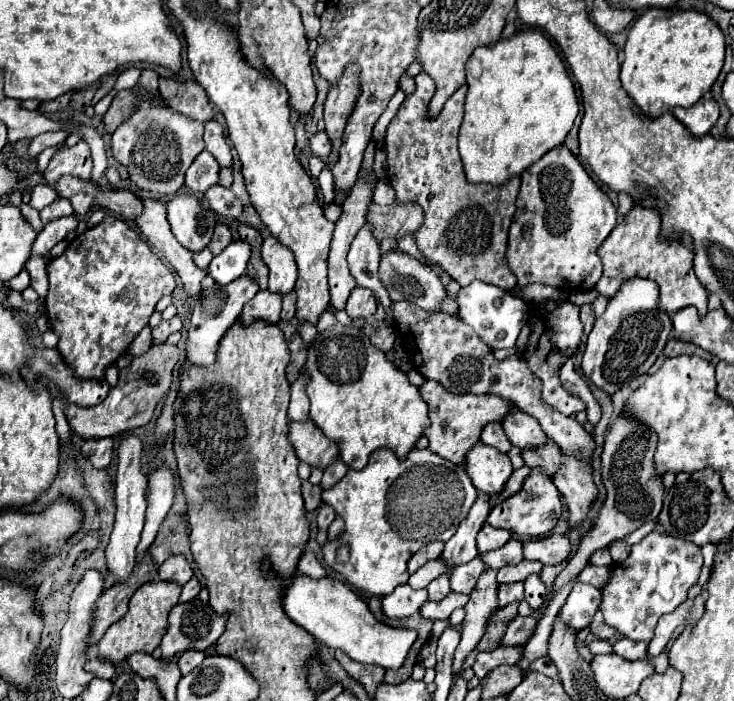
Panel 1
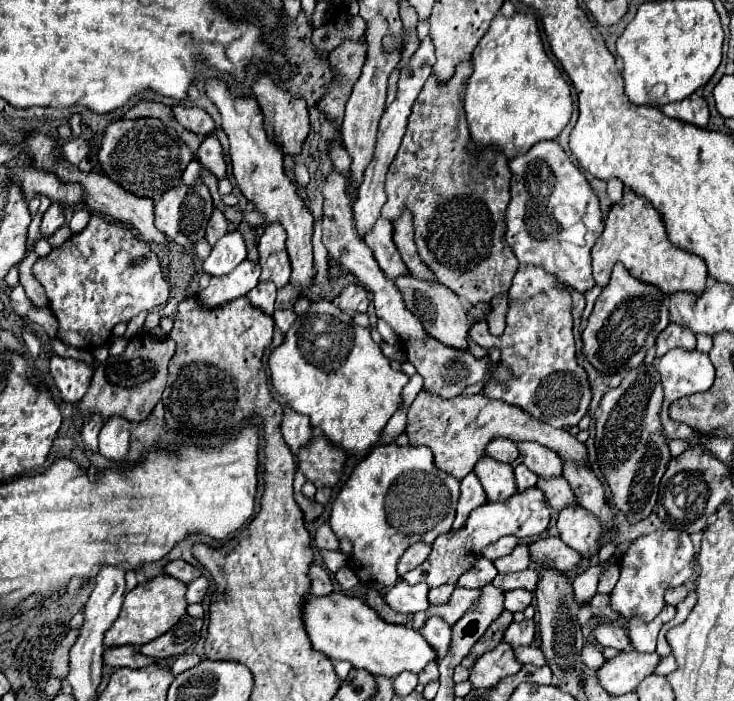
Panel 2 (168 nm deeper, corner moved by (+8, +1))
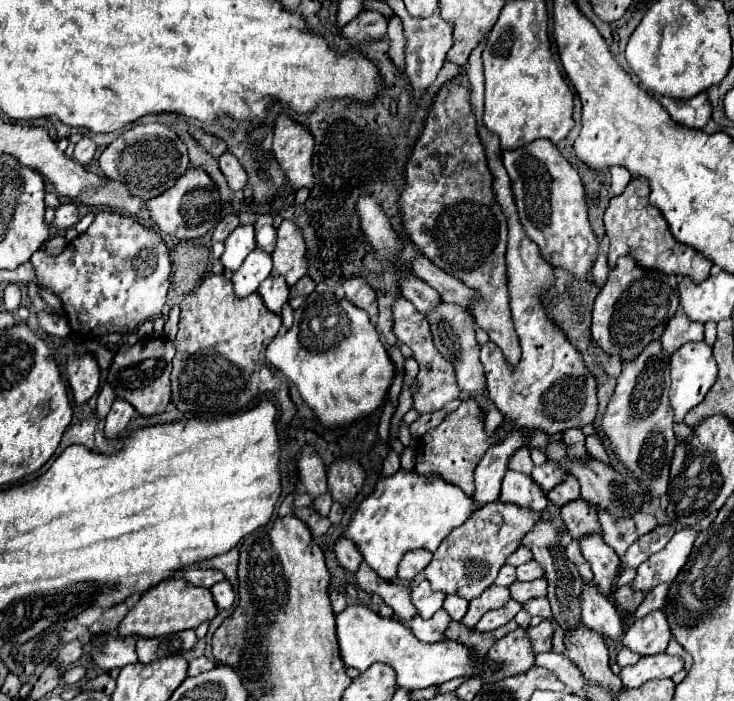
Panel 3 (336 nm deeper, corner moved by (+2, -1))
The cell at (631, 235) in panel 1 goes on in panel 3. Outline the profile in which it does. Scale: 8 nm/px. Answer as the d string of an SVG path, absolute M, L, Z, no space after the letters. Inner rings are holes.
M634 177L622 195L612 197L610 205L604 213L604 229L610 239L610 251L608 251L608 263L610 267L616 265L616 259L620 255L632 255L642 267L656 269L668 275L688 275L696 283L706 279L710 275L712 263L706 261L704 255L700 255L696 249L690 249L684 243L678 243L674 235L668 229L666 219L658 209L654 209L648 201L650 185L646 177Z

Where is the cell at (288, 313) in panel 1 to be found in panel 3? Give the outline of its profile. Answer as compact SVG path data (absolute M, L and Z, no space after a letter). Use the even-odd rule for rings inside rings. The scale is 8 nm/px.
M304 275L296 285L290 287L290 297L294 297L294 295L304 295L306 297L314 291L314 287L316 287L316 283L310 279L310 275Z

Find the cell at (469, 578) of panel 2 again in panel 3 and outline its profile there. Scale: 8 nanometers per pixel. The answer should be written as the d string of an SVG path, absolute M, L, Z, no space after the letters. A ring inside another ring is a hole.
M504 565L502 569L500 569L500 573L498 573L498 577L496 577L496 585L502 585L502 587L508 587L508 585L512 585L516 581L516 569L512 567L512 565Z

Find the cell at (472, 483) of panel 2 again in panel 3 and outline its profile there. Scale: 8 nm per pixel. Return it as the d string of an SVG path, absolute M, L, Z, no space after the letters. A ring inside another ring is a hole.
M480 43L468 59L466 65L466 75L470 81L470 105L476 115L478 123L478 137L486 149L488 157L488 167L492 171L494 183L494 195L496 201L500 203L506 221L508 221L508 249L506 249L506 271L508 271L508 293L510 293L510 309L512 309L512 321L516 327L516 333L520 337L522 345L522 359L518 367L508 367L504 355L494 343L486 343L480 349L480 361L486 371L486 381L488 381L488 397L494 401L498 411L502 413L504 421L510 423L510 429L498 431L498 441L484 453L480 459L474 479L476 479L476 495L472 497L476 505L492 503L500 497L500 483L506 475L508 469L508 459L520 449L528 445L528 431L544 431L546 435L562 433L570 427L584 427L590 425L596 417L598 403L596 403L596 381L586 371L582 363L582 355L578 349L566 341L566 335L546 317L544 307L540 305L542 295L546 295L550 283L554 281L554 271L552 265L546 263L538 251L538 245L528 239L524 227L520 225L516 205L514 205L514 195L510 189L510 177L502 165L502 149L500 149L500 139L486 131L482 123L482 111L484 111L484 73L482 73L482 49L484 43Z

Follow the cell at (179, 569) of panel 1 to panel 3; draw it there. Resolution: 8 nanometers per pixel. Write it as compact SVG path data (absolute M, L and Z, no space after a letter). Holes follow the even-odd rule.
M188 567L184 571L184 577L196 585L196 587L212 587L214 583L222 581L224 579L224 573L222 571L216 571L216 569L200 569L200 567Z

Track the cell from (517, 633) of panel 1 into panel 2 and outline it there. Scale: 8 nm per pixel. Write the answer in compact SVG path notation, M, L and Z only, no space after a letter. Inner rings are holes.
M524 619L522 623L510 623L508 625L508 629L504 631L504 641L508 641L512 647L528 645L528 643L532 643L534 633L536 633L534 619Z

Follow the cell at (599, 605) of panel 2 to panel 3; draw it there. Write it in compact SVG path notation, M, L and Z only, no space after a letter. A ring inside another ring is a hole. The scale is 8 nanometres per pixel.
M622 585L620 589L616 589L614 597L616 597L616 607L630 613L636 611L636 607L644 601L644 595L638 595L638 591L634 591L630 585Z

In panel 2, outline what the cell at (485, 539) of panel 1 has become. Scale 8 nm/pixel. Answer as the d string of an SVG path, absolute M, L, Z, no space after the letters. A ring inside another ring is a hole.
M502 537L500 541L494 541L492 545L488 545L488 549L484 549L482 555L484 555L486 559L494 561L494 559L498 559L498 557L508 555L516 545L518 545L518 539L516 539L516 537Z

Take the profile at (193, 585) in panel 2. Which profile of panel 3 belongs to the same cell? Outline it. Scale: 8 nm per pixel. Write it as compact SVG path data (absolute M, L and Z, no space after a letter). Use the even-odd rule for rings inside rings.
M226 579L220 581L220 583L216 583L210 591L214 595L214 601L216 601L218 609L232 607L232 603L234 603L234 591L232 591L232 585Z

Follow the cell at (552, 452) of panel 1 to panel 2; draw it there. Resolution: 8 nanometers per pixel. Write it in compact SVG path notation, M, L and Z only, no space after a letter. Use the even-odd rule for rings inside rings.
M538 477L538 487L544 491L548 503L556 511L564 509L566 505L574 505L574 501L576 501L576 497L574 497L570 485L564 481L564 477L550 477L550 479Z

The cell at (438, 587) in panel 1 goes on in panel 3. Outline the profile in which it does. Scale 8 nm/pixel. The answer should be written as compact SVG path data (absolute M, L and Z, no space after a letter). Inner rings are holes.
M448 595L444 601L444 609L448 611L448 615L454 621L462 621L462 617L466 615L466 607L468 607L468 601L462 597L456 597L456 595Z

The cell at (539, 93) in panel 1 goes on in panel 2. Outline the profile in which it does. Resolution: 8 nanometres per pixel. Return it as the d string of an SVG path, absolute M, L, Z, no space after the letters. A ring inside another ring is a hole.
M516 13L512 17L496 15L486 35L480 39L472 53L472 75L466 85L464 109L470 125L470 141L478 149L512 149L512 159L516 155L528 153L538 141L556 139L560 131L568 125L572 115L572 95L560 69L546 55L538 23L534 15Z

